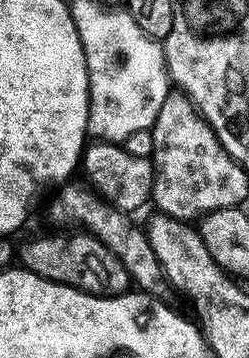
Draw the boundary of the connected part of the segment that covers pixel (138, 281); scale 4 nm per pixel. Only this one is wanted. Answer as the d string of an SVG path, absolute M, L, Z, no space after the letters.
M67 182L59 187L58 196L50 204L51 216L58 222L83 224L86 227L83 229L89 235L96 237L101 244L108 246L108 250L112 250L112 254L116 254L116 258L120 258L120 262L128 270L131 281L141 291L147 294L157 293L159 291L157 288L164 284L164 277L145 231L139 225L137 227L127 213L111 207L93 187L85 183L82 183L83 185L74 183Z

